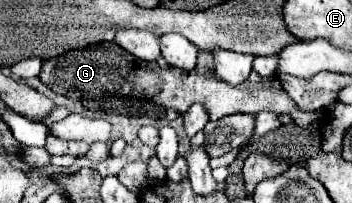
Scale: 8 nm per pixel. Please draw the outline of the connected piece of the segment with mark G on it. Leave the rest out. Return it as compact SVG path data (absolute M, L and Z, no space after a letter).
M103 42L97 46L71 50L63 56L43 60L39 78L53 92L63 94L71 100L99 100L99 96L137 96L137 98L145 96L177 112L185 112L193 102L201 102L205 104L211 120L217 120L229 114L259 114L263 110L269 110L275 114L291 114L293 122L319 122L327 114L325 108L315 112L301 110L287 96L287 92L281 90L281 84L277 84L277 78L261 78L257 72L251 72L247 82L241 82L239 86L231 86L223 80L217 80L215 76L207 76L209 64L211 64L211 54L201 52L201 66L193 68L191 72L179 70L179 68L161 68L153 62L137 60L133 54L129 54L115 42Z

